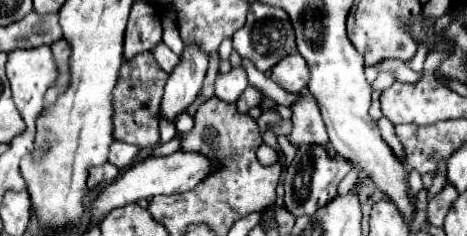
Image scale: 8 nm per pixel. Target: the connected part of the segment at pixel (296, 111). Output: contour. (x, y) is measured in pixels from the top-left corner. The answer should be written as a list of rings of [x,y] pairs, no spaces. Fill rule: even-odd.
[[[310,93],[300,95],[300,99],[294,105],[290,105],[290,109],[294,129],[288,141],[292,145],[308,145],[314,141],[318,141],[318,145],[328,143],[328,133],[320,115],[320,107]]]

